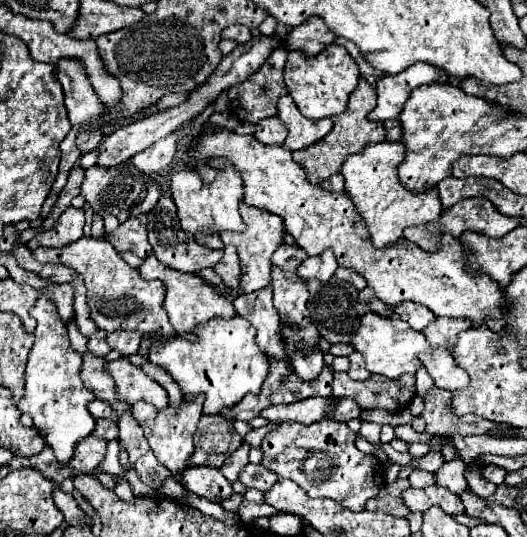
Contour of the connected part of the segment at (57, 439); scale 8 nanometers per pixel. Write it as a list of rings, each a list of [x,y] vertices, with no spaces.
[[[39,298],[31,310],[31,316],[37,320],[35,344],[29,352],[29,362],[25,370],[25,394],[17,404],[21,414],[33,418],[33,426],[39,436],[45,438],[45,444],[53,448],[57,462],[67,464],[75,456],[75,446],[81,438],[89,436],[95,428],[95,418],[89,414],[87,404],[95,400],[95,394],[85,386],[81,378],[81,356],[71,350],[67,328],[61,322],[57,308],[47,300]]]

